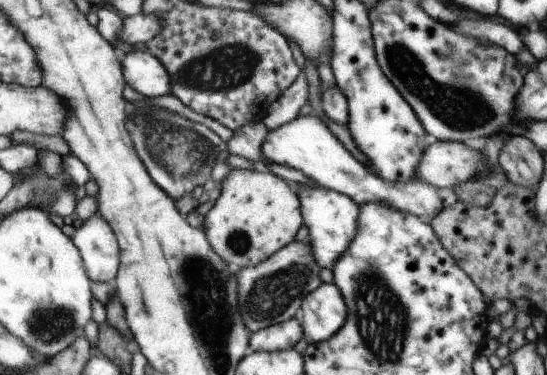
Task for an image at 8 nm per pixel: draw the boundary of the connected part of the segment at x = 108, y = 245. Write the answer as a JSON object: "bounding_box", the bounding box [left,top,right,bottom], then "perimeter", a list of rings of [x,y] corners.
{"bounding_box":[72,213,121,283],"perimeter":[[[96,213],[75,230],[72,238],[81,251],[93,282],[114,283],[121,264],[121,248],[113,227]]]}

